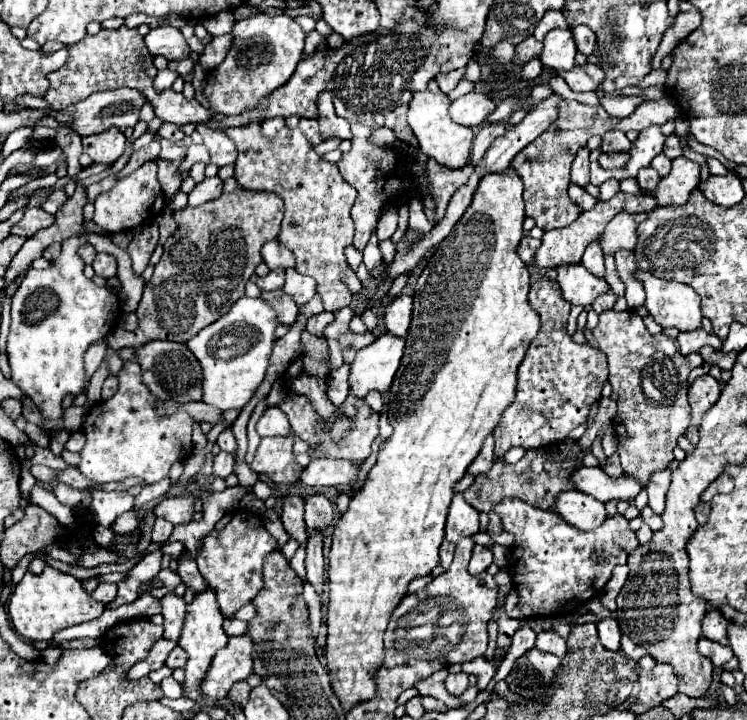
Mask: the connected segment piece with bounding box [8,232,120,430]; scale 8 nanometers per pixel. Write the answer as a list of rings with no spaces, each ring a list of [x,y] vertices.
[[[80,232],[66,240],[62,240],[62,252],[56,260],[50,262],[44,270],[30,268],[12,296],[12,324],[8,334],[8,362],[12,368],[12,382],[32,398],[32,402],[40,408],[42,416],[50,420],[50,426],[44,430],[60,430],[58,420],[62,416],[62,400],[68,394],[82,394],[88,376],[84,370],[84,352],[90,344],[110,333],[120,314],[120,300],[106,286],[96,286],[92,280],[84,276],[84,260],[78,254],[78,248],[88,244],[88,234]]]

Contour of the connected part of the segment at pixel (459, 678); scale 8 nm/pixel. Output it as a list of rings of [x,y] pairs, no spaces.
[[[466,672],[448,674],[448,678],[446,678],[446,690],[448,690],[450,694],[460,696],[466,688],[468,688],[468,674],[466,674]]]

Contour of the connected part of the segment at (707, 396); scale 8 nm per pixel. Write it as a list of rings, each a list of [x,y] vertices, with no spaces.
[[[712,376],[696,378],[694,384],[690,386],[688,402],[690,402],[690,408],[692,408],[692,424],[686,430],[686,438],[690,442],[698,442],[700,420],[702,420],[704,412],[716,404],[716,400],[720,398],[720,392],[722,392],[722,388],[720,388],[720,384]]]

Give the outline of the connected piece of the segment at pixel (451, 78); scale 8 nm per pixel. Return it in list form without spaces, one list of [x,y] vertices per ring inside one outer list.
[[[462,68],[462,70],[454,70],[454,72],[450,72],[450,74],[438,74],[438,76],[436,76],[436,82],[438,82],[440,90],[442,90],[444,94],[448,94],[448,92],[462,80],[462,74],[464,74],[464,68]]]

